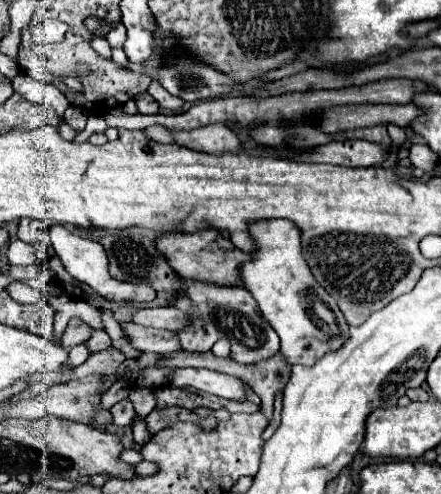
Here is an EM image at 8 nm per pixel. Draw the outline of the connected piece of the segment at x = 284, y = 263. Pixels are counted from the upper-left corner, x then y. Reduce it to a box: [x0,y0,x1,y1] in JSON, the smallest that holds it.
[241,221,349,365]

